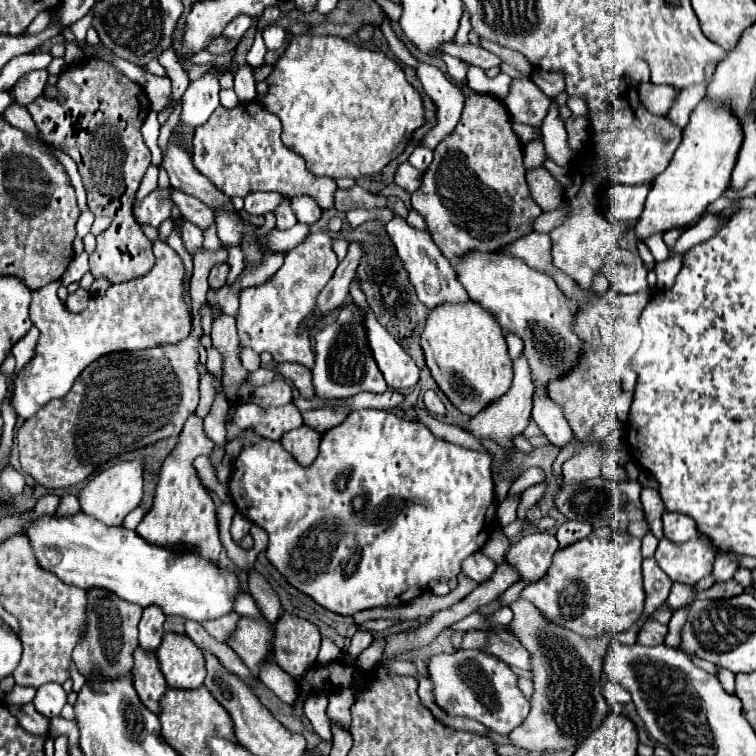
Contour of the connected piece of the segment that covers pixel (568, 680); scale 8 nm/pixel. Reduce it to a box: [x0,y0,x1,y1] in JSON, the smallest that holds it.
[509,600,613,750]

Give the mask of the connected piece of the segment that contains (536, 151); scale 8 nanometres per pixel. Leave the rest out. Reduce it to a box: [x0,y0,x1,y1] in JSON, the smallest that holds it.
[525,138,545,168]

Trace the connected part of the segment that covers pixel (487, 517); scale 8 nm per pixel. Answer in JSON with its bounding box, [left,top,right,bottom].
[229,410,499,616]

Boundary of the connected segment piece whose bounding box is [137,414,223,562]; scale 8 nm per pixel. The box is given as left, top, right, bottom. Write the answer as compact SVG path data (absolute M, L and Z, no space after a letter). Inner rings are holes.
M191 414L187 418L175 448L167 454L159 482L155 488L155 498L151 510L145 514L141 524L137 526L137 534L143 536L151 544L169 546L173 550L199 550L205 558L217 562L221 552L221 540L219 540L219 524L217 524L217 508L209 494L209 490L203 486L193 462L197 456L211 456L215 450L215 442L205 434L203 430L203 418L197 414Z

